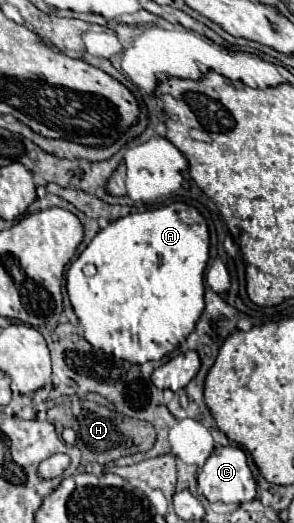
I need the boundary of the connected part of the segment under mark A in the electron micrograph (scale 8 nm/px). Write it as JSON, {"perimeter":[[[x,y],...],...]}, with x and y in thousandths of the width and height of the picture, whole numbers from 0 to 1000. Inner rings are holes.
{"perimeter":[[[592,386],[592,390],[571,390],[571,394],[544,394],[544,398],[517,398],[517,402],[497,402],[497,405],[442,409],[429,417],[374,424],[367,436],[340,440],[320,451],[320,459],[293,470],[293,478],[238,505],[231,528],[224,528],[224,554],[231,554],[231,566],[238,566],[245,589],[265,604],[265,612],[272,612],[272,623],[286,627],[286,646],[320,665],[333,665],[361,677],[381,677],[395,685],[456,692],[456,696],[490,696],[490,692],[510,692],[510,688],[558,685],[565,677],[578,677],[592,665],[605,665],[639,646],[639,639],[660,631],[660,623],[667,623],[667,616],[673,616],[673,608],[694,593],[694,516],[701,516],[701,505],[707,505],[707,432],[701,432],[687,409],[660,394],[639,394],[626,386]],[[293,505],[327,509],[320,528],[286,528],[279,512]]]}

